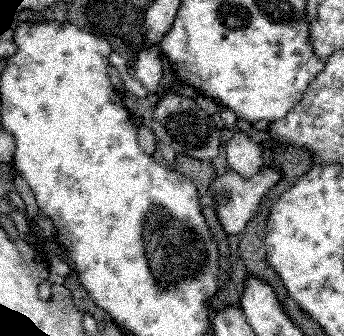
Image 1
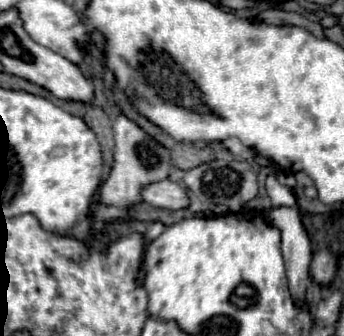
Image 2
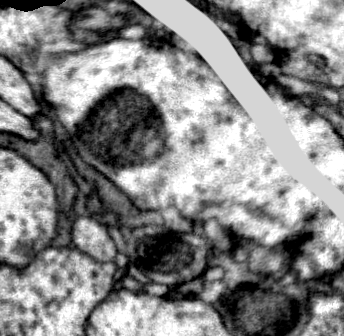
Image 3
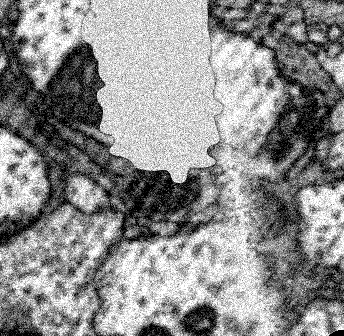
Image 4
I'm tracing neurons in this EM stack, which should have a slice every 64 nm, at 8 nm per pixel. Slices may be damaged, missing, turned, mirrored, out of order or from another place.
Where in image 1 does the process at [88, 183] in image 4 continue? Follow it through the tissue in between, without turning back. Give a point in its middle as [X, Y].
[245, 157]

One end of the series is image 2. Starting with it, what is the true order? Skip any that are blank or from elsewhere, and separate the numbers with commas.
2, 1, 3, 4

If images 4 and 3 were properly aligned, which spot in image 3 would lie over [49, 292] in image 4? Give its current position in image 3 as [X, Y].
[41, 326]

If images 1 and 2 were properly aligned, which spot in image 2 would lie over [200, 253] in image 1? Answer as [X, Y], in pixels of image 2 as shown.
[132, 89]

